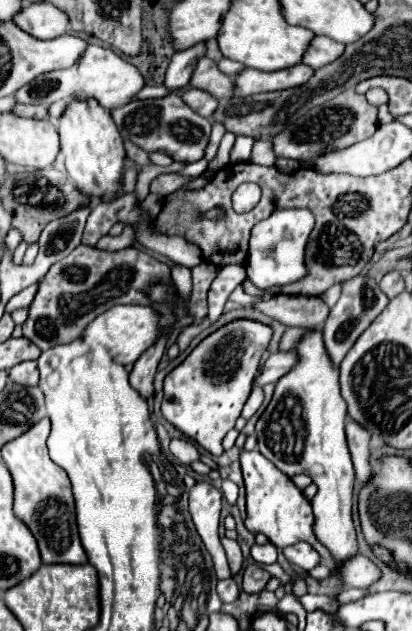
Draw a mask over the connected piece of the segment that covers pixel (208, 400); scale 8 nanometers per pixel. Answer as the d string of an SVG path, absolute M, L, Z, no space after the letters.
M238 319L206 337L164 379L162 415L186 437L194 439L212 455L222 455L222 439L234 427L252 391L252 377L268 349L272 329L258 321Z

